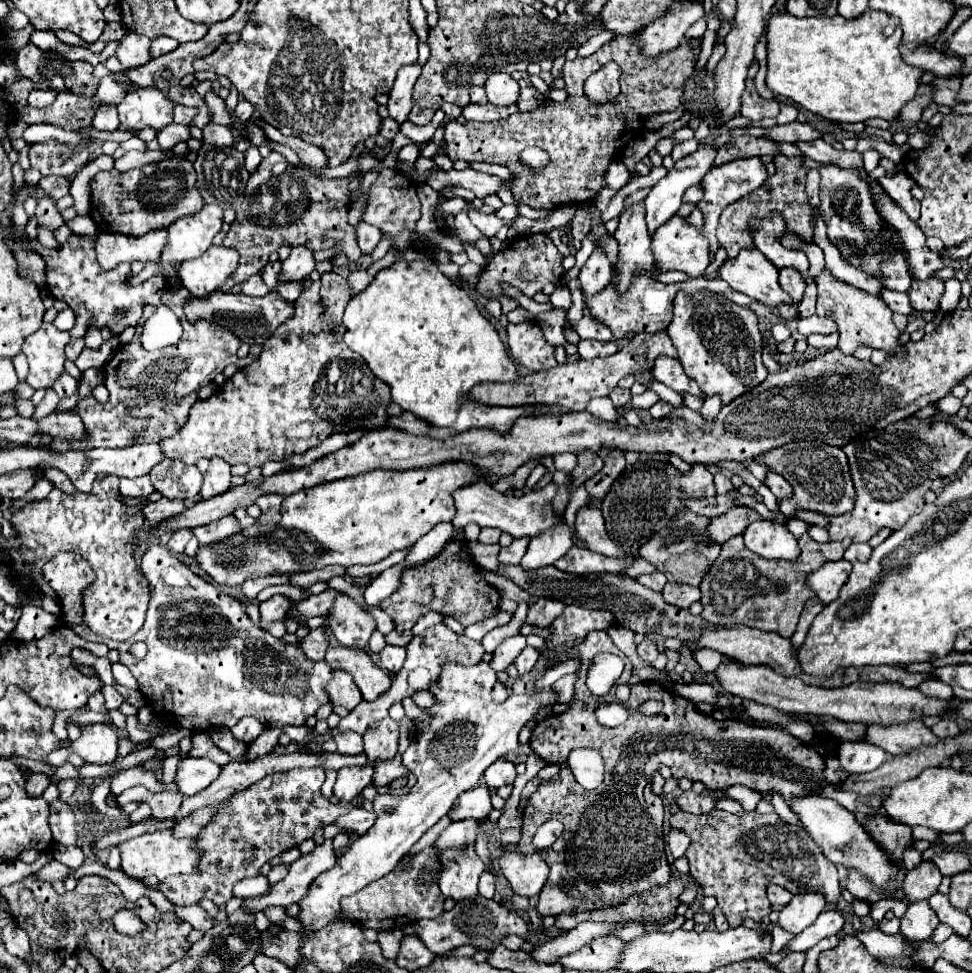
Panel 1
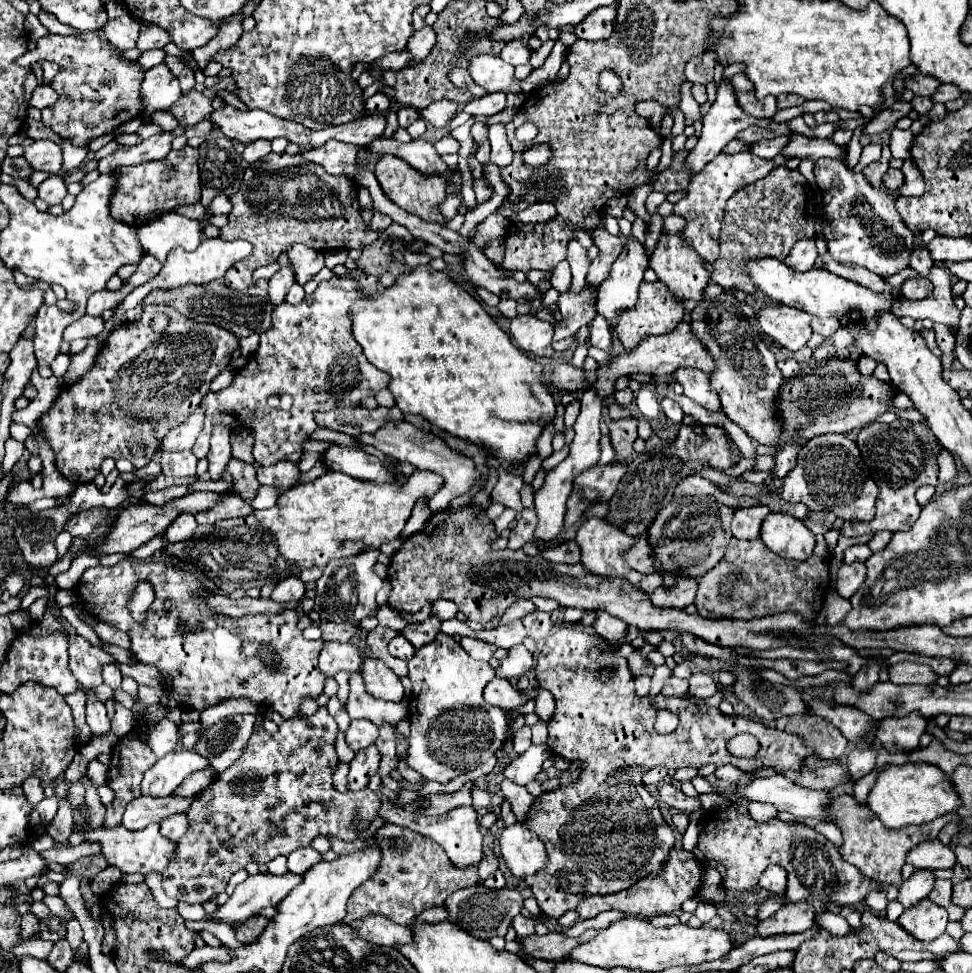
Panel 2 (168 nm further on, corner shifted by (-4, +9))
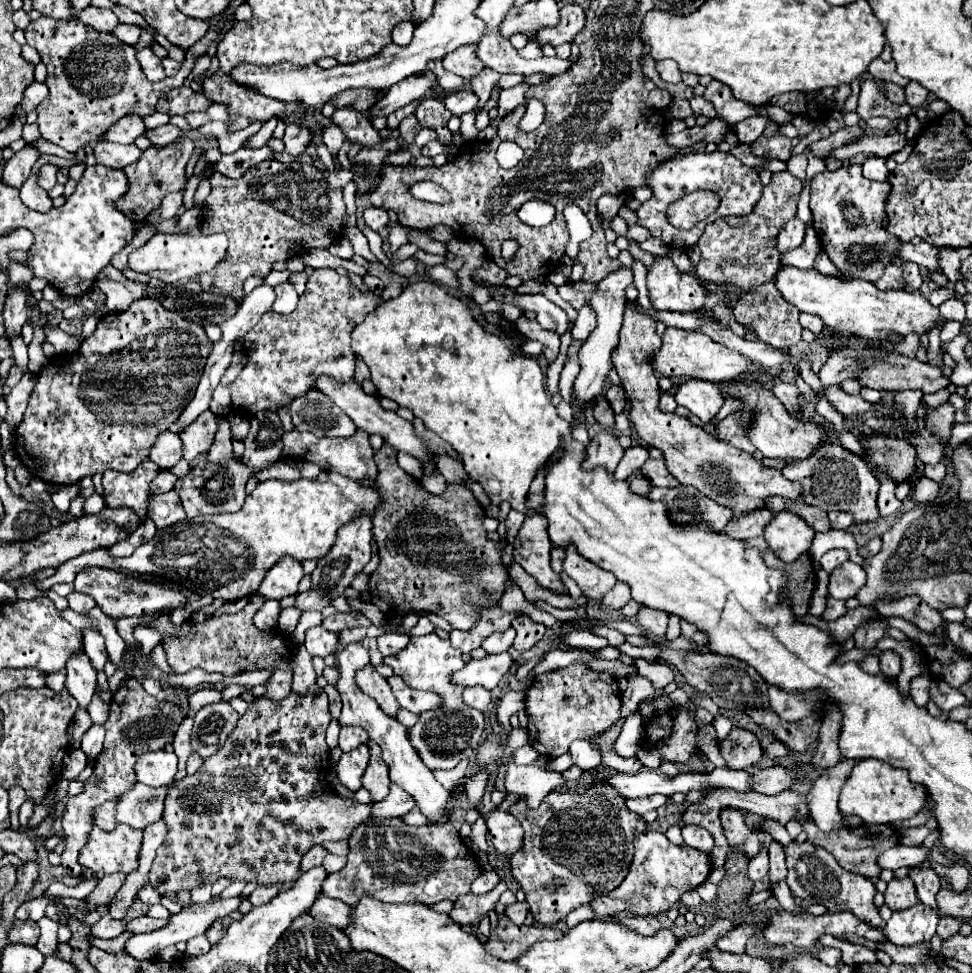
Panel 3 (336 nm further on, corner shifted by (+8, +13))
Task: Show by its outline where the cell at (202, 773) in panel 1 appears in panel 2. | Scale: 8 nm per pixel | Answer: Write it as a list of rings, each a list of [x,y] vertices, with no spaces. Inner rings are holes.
[[[174,750],[160,758],[142,780],[142,794],[148,796],[168,796],[178,784],[192,772],[206,768],[208,762],[192,750]]]

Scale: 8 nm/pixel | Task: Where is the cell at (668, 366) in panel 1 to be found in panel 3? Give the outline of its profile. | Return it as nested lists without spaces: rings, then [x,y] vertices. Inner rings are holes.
[[[686,380],[676,386],[674,400],[680,406],[686,406],[702,422],[708,422],[724,404],[716,384],[708,380]]]

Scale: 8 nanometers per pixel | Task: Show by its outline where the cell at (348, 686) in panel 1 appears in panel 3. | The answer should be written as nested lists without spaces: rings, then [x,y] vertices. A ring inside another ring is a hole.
[[[320,626],[310,628],[310,630],[306,632],[304,646],[306,646],[306,650],[310,652],[310,656],[326,658],[326,656],[338,652],[338,634],[328,632],[328,630],[320,628]]]

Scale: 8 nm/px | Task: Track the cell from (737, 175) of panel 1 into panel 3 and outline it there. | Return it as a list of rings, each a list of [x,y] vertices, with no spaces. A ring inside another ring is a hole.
[[[718,150],[716,152],[692,152],[692,154],[686,154],[686,156],[678,154],[672,160],[666,160],[664,164],[660,164],[656,168],[656,172],[650,174],[648,186],[652,188],[654,196],[652,196],[652,200],[644,202],[638,208],[638,212],[636,212],[638,214],[638,224],[648,228],[654,238],[664,240],[672,250],[686,250],[686,246],[696,244],[698,238],[704,232],[704,226],[708,222],[714,222],[716,218],[748,214],[754,208],[754,204],[760,198],[760,194],[762,194],[762,182],[758,178],[758,170],[742,164],[736,156],[726,154],[726,152],[718,152]],[[696,190],[708,190],[708,192],[718,194],[720,196],[720,208],[712,216],[708,216],[706,220],[698,222],[690,230],[680,230],[680,228],[670,226],[668,216],[666,216],[668,206],[672,202],[680,200],[684,194],[696,192]]]

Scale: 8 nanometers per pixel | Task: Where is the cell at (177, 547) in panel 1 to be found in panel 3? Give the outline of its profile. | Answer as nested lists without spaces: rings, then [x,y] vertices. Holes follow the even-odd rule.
[[[174,490],[166,492],[166,494],[152,496],[150,504],[148,504],[148,516],[154,520],[158,530],[166,528],[166,526],[172,526],[172,524],[186,518],[184,508],[180,504],[180,498]]]

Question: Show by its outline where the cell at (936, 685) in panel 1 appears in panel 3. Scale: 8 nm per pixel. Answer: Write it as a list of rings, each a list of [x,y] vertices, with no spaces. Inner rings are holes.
[[[892,650],[888,652],[882,652],[880,654],[880,668],[882,672],[888,676],[888,678],[896,678],[900,674],[900,668],[902,668],[902,662],[900,662],[900,656]]]

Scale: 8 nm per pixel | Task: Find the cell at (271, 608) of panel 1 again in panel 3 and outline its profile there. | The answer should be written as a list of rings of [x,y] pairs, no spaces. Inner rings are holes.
[[[282,558],[274,568],[268,570],[258,592],[264,598],[282,600],[282,598],[298,592],[298,582],[302,576],[304,576],[304,572],[302,572],[302,566],[298,560]]]

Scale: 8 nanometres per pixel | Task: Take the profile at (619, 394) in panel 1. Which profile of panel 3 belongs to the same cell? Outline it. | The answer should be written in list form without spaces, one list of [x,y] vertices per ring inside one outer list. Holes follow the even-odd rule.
[[[610,386],[608,392],[606,392],[606,398],[612,406],[612,410],[618,414],[624,410],[624,402],[626,402],[626,394],[624,394],[624,388],[622,386]]]

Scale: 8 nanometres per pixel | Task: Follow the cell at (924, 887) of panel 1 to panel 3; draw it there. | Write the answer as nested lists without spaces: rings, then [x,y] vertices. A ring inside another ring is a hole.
[[[894,878],[888,882],[888,890],[884,892],[886,906],[890,910],[906,910],[918,904],[916,888],[910,878]]]

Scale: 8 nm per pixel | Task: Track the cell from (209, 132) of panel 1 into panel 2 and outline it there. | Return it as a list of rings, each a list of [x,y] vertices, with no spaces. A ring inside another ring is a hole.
[[[202,120],[200,124],[196,124],[196,126],[188,126],[186,128],[186,138],[192,138],[192,136],[208,136],[212,132],[212,124],[210,124],[210,120]]]

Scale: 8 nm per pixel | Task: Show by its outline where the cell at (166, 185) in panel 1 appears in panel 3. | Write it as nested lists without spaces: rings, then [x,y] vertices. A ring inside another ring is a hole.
[[[180,136],[178,140],[174,140],[172,144],[162,146],[162,148],[152,146],[148,150],[144,150],[140,160],[136,160],[134,164],[128,164],[128,168],[124,168],[130,188],[128,188],[128,194],[124,194],[116,202],[116,210],[120,210],[132,222],[146,220],[148,214],[160,206],[160,200],[166,194],[186,188],[186,164],[188,164],[192,152],[194,152],[194,144],[188,136]]]

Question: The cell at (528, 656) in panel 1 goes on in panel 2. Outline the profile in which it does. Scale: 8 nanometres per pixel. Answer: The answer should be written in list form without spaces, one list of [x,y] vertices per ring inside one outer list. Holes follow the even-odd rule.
[[[520,644],[516,648],[510,648],[508,656],[498,662],[496,676],[504,678],[504,680],[520,678],[532,668],[532,664],[534,664],[534,656],[524,648],[524,644]]]

